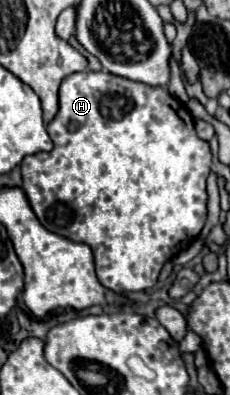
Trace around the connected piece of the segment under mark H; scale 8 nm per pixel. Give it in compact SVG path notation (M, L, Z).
M80 71L72 73L62 81L60 87L60 109L58 115L52 119L48 125L48 135L54 141L54 149L50 153L36 153L32 157L24 157L22 161L22 179L24 179L24 193L30 201L32 211L36 213L38 221L52 233L58 233L66 239L80 241L90 245L94 253L94 263L96 263L96 275L100 283L116 293L128 293L128 291L144 291L150 289L158 281L158 273L166 261L170 261L180 249L190 245L198 233L202 231L206 223L206 205L208 205L208 193L206 193L206 177L210 175L210 165L212 165L212 153L210 145L202 139L198 139L194 131L194 119L188 113L186 105L174 99L166 89L152 89L148 85L140 85L116 75L110 75L106 71Z

